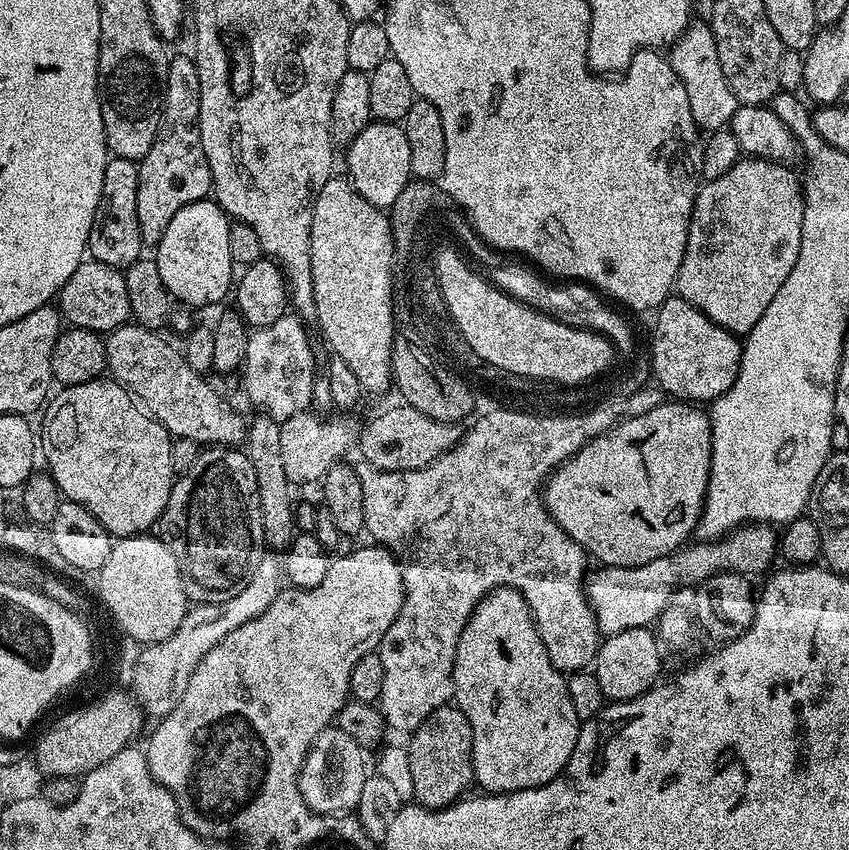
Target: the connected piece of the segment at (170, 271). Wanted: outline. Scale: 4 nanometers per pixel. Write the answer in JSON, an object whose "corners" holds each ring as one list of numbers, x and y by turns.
{"corners":[[212,198,190,202,190,206,182,206,182,210,170,218,166,234,162,234,160,243,155,245,154,259,162,286,166,286,173,301,201,310,227,296,229,299,234,288,234,265,230,258,231,229,229,216]]}

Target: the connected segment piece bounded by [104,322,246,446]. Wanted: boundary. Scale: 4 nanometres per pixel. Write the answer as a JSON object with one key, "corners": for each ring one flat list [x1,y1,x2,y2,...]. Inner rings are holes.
{"corners":[[135,322,107,333,107,371,111,379,132,393,148,415,173,438,190,438,201,446,236,446,245,439,246,420,239,416,201,373,195,372,185,353,167,344,159,331]]}

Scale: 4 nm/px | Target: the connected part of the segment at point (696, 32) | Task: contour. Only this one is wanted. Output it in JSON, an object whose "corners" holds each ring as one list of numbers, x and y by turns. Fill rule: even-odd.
{"corners":[[689,23,686,31,671,45,670,63,682,86,686,86,686,99,690,101,690,114,694,114,697,128,711,134,729,127,737,102,734,90,730,90,726,82,726,74,722,74,722,62,718,62,718,46,714,46,711,27,707,23,696,23]]}

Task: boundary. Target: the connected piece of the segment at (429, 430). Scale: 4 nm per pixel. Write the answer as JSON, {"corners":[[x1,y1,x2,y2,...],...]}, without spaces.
{"corners":[[406,403,397,405,397,408,378,413,365,428,363,425,359,429,358,449,364,455,365,465,377,468,379,472,418,470,437,460,460,441,462,432,457,425,426,418,422,410,414,410]]}

